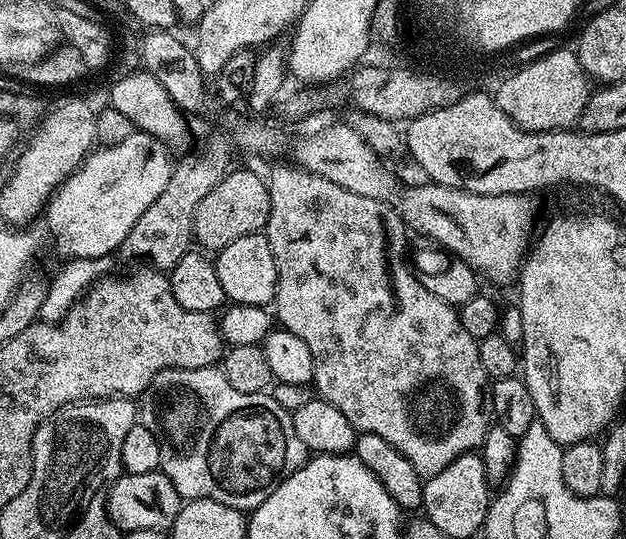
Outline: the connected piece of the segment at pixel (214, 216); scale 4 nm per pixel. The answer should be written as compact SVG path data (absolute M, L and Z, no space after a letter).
M229 169L222 181L202 199L202 204L194 212L192 232L195 241L205 251L219 252L226 244L234 244L242 236L250 236L263 231L270 220L270 192L268 183L263 177L259 178L252 170Z

